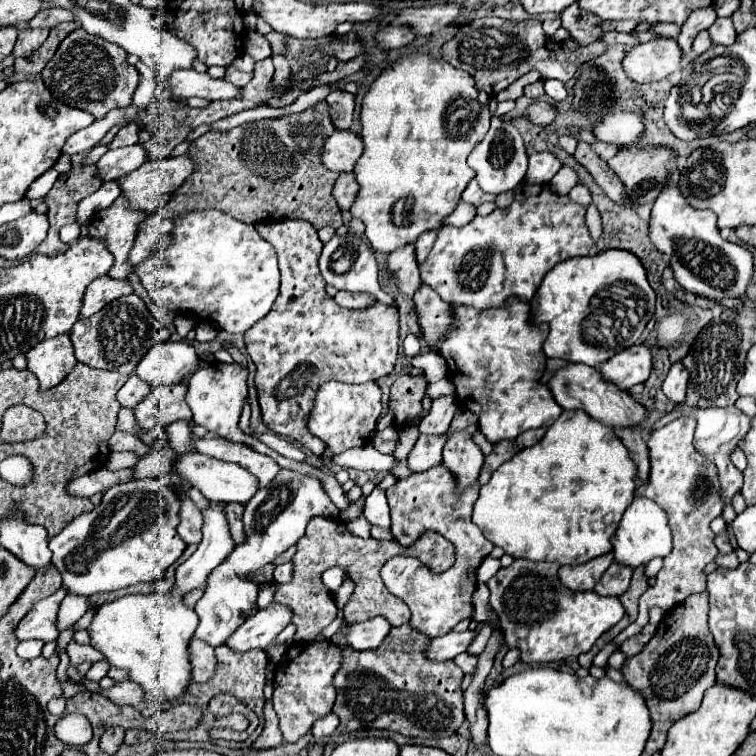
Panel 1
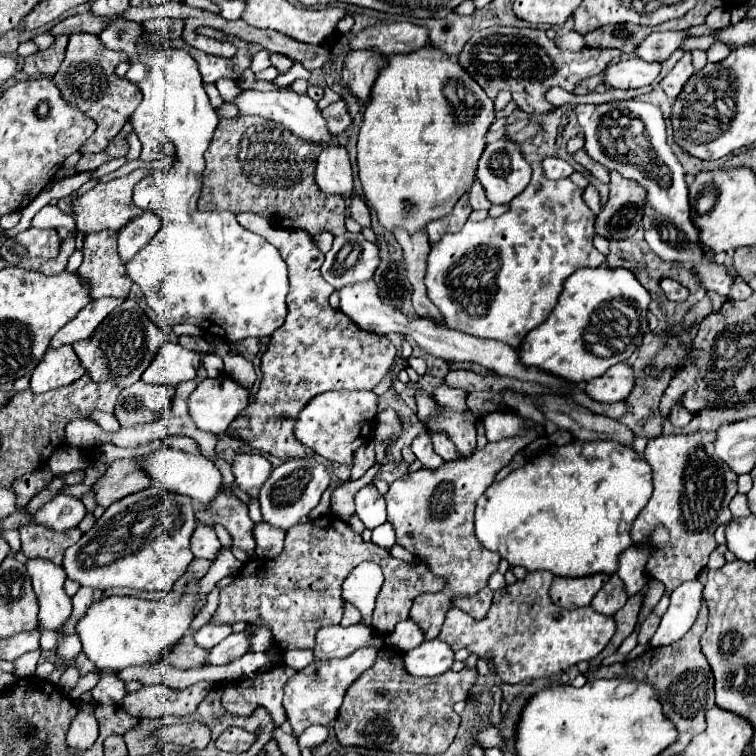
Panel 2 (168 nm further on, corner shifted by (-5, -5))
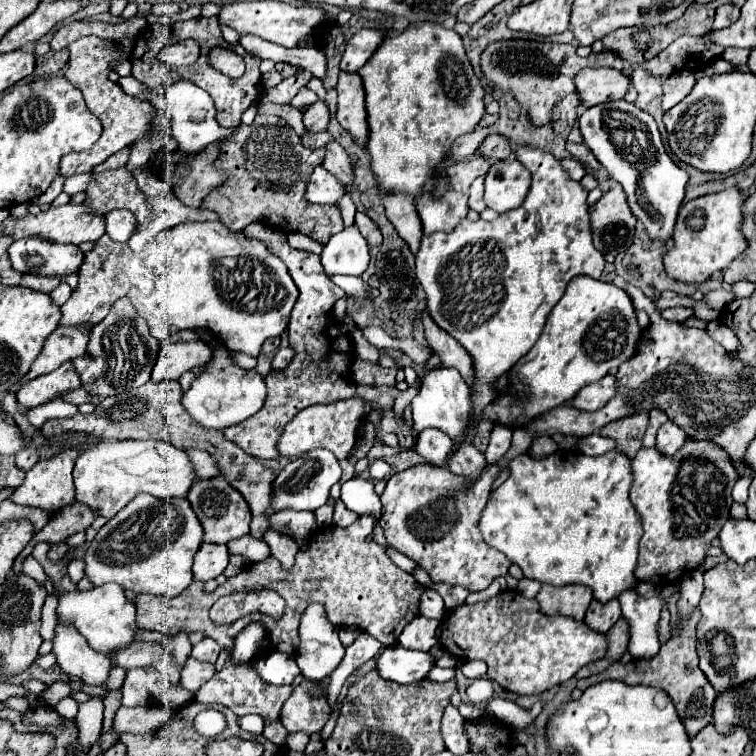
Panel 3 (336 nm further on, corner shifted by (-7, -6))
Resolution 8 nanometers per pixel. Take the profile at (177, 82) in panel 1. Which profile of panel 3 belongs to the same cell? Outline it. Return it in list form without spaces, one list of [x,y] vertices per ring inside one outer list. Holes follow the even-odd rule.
[[[331,140],[323,150],[325,150],[325,158],[323,158],[325,170],[337,174],[337,178],[341,178],[343,186],[349,188],[351,186],[351,162],[347,158],[347,152],[341,148],[341,144],[337,140]]]

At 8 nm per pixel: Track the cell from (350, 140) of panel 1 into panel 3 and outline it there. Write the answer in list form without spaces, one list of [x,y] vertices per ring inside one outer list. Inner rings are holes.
[[[321,164],[315,166],[305,198],[309,198],[309,202],[315,204],[337,204],[339,198],[343,198],[343,194],[345,186],[339,182],[339,178],[329,170],[325,170]]]

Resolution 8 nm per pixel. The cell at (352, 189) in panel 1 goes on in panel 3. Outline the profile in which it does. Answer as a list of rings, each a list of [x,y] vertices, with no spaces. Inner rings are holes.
[[[357,212],[357,216],[355,216],[355,226],[359,228],[359,232],[365,236],[365,240],[369,242],[369,246],[379,246],[381,244],[381,232],[379,232],[379,228],[373,224],[373,220],[367,216],[367,214],[363,214],[363,212]]]

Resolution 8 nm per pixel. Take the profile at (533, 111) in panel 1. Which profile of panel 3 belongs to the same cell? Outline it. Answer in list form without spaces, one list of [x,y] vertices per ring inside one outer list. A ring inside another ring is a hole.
[[[491,134],[485,138],[479,150],[483,156],[489,156],[493,160],[505,160],[511,154],[511,140],[503,134]]]

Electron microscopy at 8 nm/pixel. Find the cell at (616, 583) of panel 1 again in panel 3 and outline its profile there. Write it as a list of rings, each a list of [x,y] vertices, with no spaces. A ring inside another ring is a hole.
[[[613,598],[609,602],[597,602],[593,600],[589,610],[587,610],[587,616],[585,616],[585,622],[593,628],[593,630],[601,630],[601,632],[607,632],[617,620],[621,618],[621,606],[619,606],[619,600]]]

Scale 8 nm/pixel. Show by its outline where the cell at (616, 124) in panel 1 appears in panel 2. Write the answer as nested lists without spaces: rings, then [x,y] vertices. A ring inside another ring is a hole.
[[[629,101],[625,105],[627,105],[625,109],[633,111],[645,123],[645,135],[649,137],[649,143],[651,143],[651,149],[649,149],[651,157],[647,161],[615,163],[615,159],[605,155],[605,147],[599,143],[599,123],[601,123],[603,111],[599,109],[599,105],[577,105],[575,111],[577,111],[579,125],[583,129],[583,135],[585,135],[587,155],[591,159],[595,159],[597,163],[601,163],[607,171],[617,171],[647,191],[647,201],[643,205],[645,207],[643,209],[643,229],[645,229],[645,241],[649,243],[649,247],[653,251],[665,261],[691,261],[695,265],[695,269],[699,271],[701,285],[705,289],[727,295],[733,285],[733,279],[727,275],[723,265],[713,263],[713,255],[709,255],[707,251],[703,251],[699,247],[699,231],[695,229],[695,225],[691,223],[691,217],[689,217],[685,169],[665,141],[665,121],[661,117],[661,109],[651,103],[641,103],[641,101]]]

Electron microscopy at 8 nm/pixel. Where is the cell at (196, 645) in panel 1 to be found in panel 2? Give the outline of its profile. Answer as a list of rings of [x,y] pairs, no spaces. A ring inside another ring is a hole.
[[[189,633],[187,637],[183,637],[183,641],[175,643],[175,649],[167,649],[167,655],[163,653],[163,661],[177,667],[177,669],[203,667],[207,653],[209,653],[207,649],[201,649],[195,645],[193,635]]]

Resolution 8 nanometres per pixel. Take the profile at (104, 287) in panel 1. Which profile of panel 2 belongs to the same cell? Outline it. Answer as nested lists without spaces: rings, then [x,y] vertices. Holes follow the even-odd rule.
[[[97,299],[97,301],[91,301],[87,303],[79,313],[77,317],[67,323],[63,329],[59,329],[59,333],[55,333],[55,337],[51,339],[51,345],[53,349],[61,347],[61,345],[73,345],[75,341],[81,341],[81,339],[87,339],[95,327],[121,303],[123,299]]]

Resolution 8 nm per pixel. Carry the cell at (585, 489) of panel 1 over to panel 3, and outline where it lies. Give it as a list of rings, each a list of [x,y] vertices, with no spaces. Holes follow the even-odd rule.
[[[617,450],[605,452],[605,454],[595,456],[595,458],[585,456],[581,452],[567,452],[567,454],[565,452],[555,452],[555,454],[551,454],[551,456],[542,460],[531,458],[529,454],[521,454],[509,464],[509,468],[511,468],[511,476],[497,490],[491,492],[489,502],[487,502],[485,510],[481,512],[479,530],[483,534],[483,540],[489,546],[503,552],[513,564],[517,564],[523,570],[523,576],[527,576],[527,578],[535,578],[535,580],[539,580],[543,584],[553,584],[553,586],[583,584],[583,586],[593,588],[595,598],[601,600],[601,602],[609,602],[611,598],[617,598],[625,588],[635,584],[633,570],[635,570],[635,564],[637,564],[637,548],[639,548],[643,528],[641,528],[641,516],[635,510],[635,506],[631,504],[631,500],[629,500],[629,490],[631,490],[631,484],[633,484],[633,468],[631,468],[631,458],[629,456],[625,456],[625,454],[617,452]]]

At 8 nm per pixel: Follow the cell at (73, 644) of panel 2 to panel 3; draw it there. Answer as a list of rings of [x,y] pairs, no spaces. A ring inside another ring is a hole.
[[[67,622],[55,626],[53,654],[65,674],[75,674],[89,686],[101,686],[111,670],[111,658],[91,650],[79,630]]]

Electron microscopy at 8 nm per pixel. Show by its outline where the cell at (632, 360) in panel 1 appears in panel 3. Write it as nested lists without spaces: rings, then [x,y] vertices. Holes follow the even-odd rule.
[[[607,374],[601,378],[601,382],[589,384],[577,392],[577,398],[573,398],[573,406],[579,410],[599,410],[603,408],[617,392],[617,378],[613,374]]]

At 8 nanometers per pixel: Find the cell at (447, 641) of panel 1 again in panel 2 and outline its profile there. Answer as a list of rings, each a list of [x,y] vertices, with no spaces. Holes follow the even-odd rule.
[[[441,639],[423,641],[419,647],[403,653],[403,667],[413,677],[435,677],[453,665],[453,655],[451,647]]]

